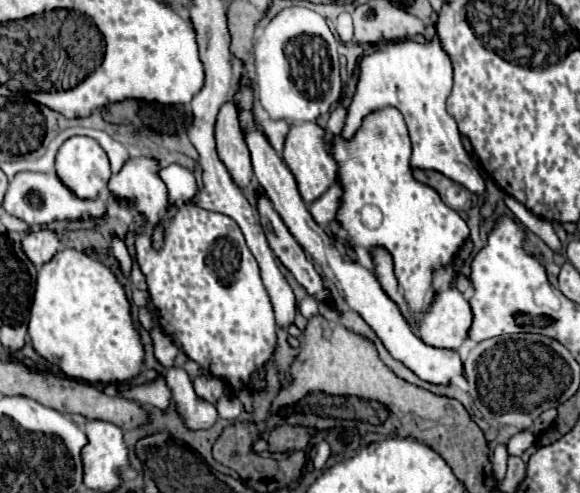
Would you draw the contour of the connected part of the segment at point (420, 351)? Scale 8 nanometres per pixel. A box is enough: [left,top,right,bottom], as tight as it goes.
[234,72,464,386]

